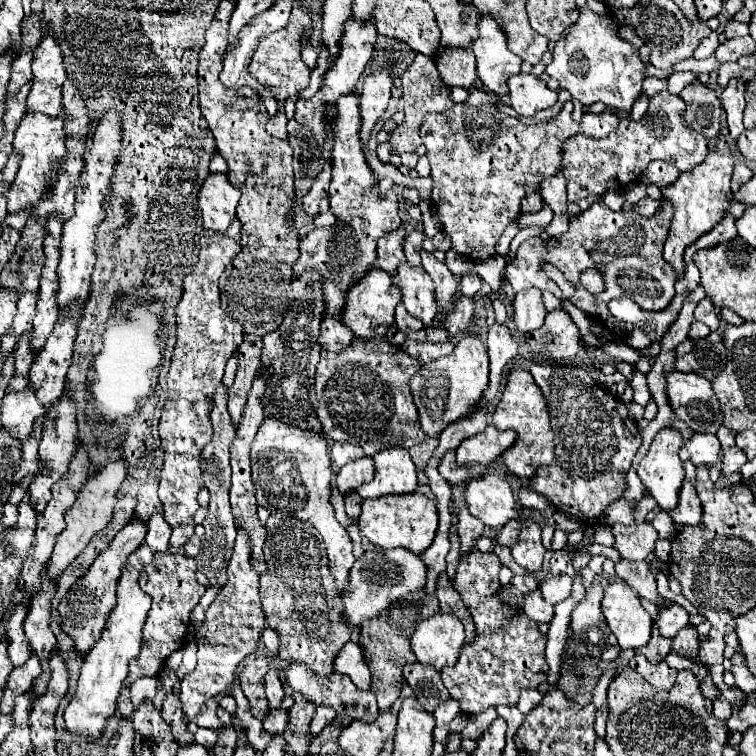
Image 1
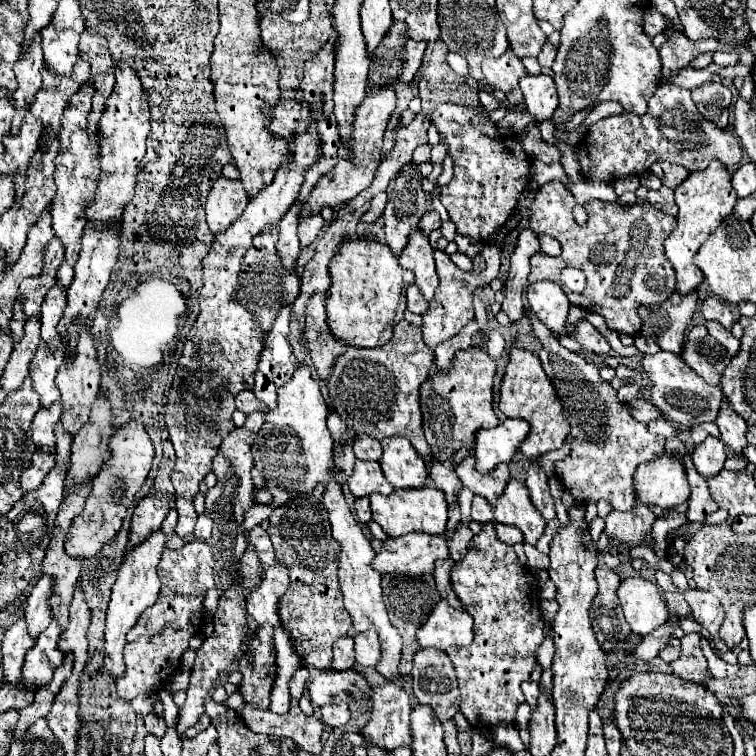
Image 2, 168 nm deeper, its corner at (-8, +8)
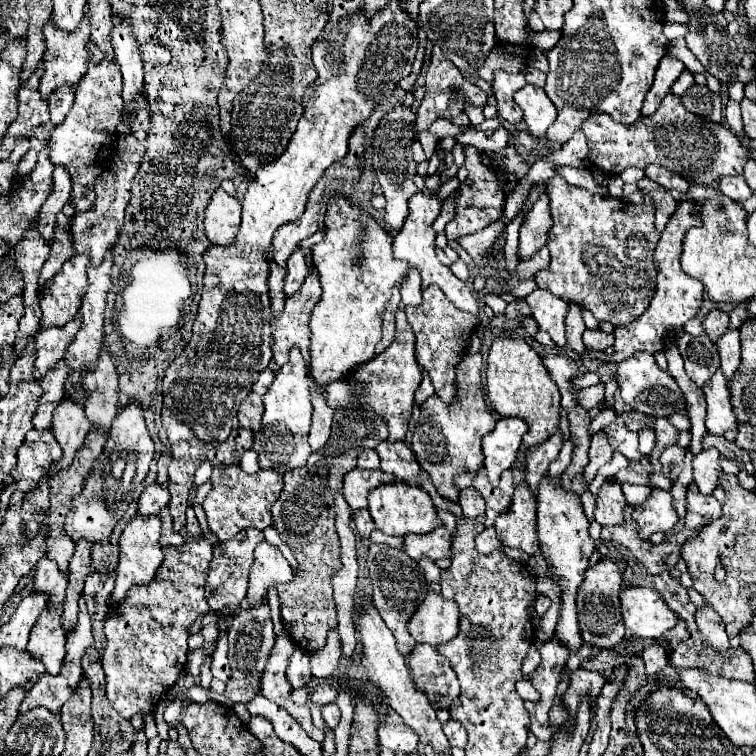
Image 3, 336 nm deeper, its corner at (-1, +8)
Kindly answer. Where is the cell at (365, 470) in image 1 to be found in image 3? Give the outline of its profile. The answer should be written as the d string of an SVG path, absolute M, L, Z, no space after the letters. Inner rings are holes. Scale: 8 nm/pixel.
M354 468L352 472L348 472L344 476L344 496L346 502L350 504L352 510L360 510L360 508L368 508L368 492L382 486L382 484L390 484L396 478L382 472L382 470L360 470Z

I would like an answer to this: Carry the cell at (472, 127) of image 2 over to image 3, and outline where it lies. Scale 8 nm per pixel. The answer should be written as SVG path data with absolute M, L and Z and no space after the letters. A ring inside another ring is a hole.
M468 146L466 148L466 162L464 162L464 166L468 168L468 178L456 190L456 194L458 194L456 216L446 224L446 230L444 230L448 240L456 240L456 238L460 238L464 234L474 234L474 232L484 230L488 224L492 224L494 220L502 218L502 210L504 210L506 196L502 192L502 188L498 186L496 172L482 164L480 150L476 150L474 146Z

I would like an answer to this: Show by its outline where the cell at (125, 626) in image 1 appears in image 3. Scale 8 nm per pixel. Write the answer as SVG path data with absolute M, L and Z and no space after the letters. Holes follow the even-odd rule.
M136 514L126 524L126 528L124 528L124 532L120 536L120 562L118 562L116 588L114 588L112 598L110 598L112 602L120 602L132 586L150 584L150 580L154 580L154 574L156 574L156 570L160 568L160 564L164 560L158 538L160 538L160 518L158 516Z

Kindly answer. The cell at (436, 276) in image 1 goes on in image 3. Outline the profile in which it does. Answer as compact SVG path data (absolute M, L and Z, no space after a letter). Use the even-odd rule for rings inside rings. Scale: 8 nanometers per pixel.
M434 284L422 289L420 306L416 306L416 308L406 306L406 314L408 314L410 326L416 334L416 360L420 364L422 372L426 372L430 376L436 396L440 400L444 400L446 404L454 402L456 400L456 366L462 362L462 358L470 346L470 338L472 338L476 326L480 324L478 316L454 308L454 304L448 300L448 296ZM422 332L424 332L424 344L422 344ZM422 346L426 346L424 358L422 358Z

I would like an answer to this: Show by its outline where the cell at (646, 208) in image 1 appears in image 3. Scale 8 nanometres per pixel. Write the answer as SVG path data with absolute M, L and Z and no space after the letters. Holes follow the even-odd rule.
M643 178L637 183L637 186L641 190L648 190L654 206L656 206L656 232L662 232L666 222L670 220L670 216L674 214L674 210L678 208L678 202L662 190L660 184L648 180L648 178Z

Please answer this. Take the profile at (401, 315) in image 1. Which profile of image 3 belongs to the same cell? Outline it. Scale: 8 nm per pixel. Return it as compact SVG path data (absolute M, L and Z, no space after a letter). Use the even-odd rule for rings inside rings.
M410 268L410 272L406 274L406 280L402 282L402 302L406 306L418 306L422 302L422 294L420 294L420 276L416 268Z

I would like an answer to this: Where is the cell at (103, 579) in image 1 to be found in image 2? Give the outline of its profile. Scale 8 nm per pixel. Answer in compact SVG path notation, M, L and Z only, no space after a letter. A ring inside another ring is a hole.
M165 494L145 496L133 512L127 550L133 550L143 538L147 538L151 532L159 530L167 512L169 512L169 498Z

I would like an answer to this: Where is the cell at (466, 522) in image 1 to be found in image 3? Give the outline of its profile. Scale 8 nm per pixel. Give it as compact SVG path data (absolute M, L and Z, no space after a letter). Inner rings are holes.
M464 488L460 492L460 508L462 508L462 514L466 518L476 518L480 514L484 514L484 500L482 500L482 494L476 490L476 488Z

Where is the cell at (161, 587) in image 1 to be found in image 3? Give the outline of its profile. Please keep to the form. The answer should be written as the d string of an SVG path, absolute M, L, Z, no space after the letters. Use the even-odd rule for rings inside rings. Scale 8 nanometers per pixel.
M194 538L190 542L184 542L182 546L164 546L164 562L158 568L158 574L154 580L142 588L130 588L126 592L126 600L118 604L118 612L106 612L104 618L104 636L106 636L106 648L102 666L106 672L106 696L112 704L112 708L130 720L132 716L154 716L158 702L164 698L164 694L176 684L178 676L186 670L186 656L188 646L186 640L190 636L190 626L210 612L206 602L206 576L208 566L212 560L214 544L206 538Z

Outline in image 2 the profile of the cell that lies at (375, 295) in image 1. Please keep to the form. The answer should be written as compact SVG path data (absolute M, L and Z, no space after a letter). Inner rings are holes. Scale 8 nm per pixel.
M367 240L345 242L339 254L331 260L329 272L331 288L325 308L333 336L361 348L383 346L391 338L393 326L403 318L405 290L415 282L413 272L401 268L385 244Z

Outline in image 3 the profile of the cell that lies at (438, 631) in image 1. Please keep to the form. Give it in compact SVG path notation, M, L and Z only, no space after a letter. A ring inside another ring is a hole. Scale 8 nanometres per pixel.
M428 592L426 600L418 606L418 612L410 618L408 632L416 642L436 646L458 634L458 620L458 604L436 592Z

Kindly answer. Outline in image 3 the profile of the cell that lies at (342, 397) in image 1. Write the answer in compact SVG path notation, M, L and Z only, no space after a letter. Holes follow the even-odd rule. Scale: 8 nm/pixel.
M398 308L394 342L380 356L358 366L350 374L350 378L332 382L326 388L328 406L334 410L338 410L338 408L374 410L388 422L388 430L390 430L388 438L392 442L404 440L408 420L410 420L412 408L414 408L414 392L418 390L418 386L422 382L422 372L420 372L420 366L414 356L414 342L416 342L416 338L414 338L414 332L406 320L406 312L402 308Z

